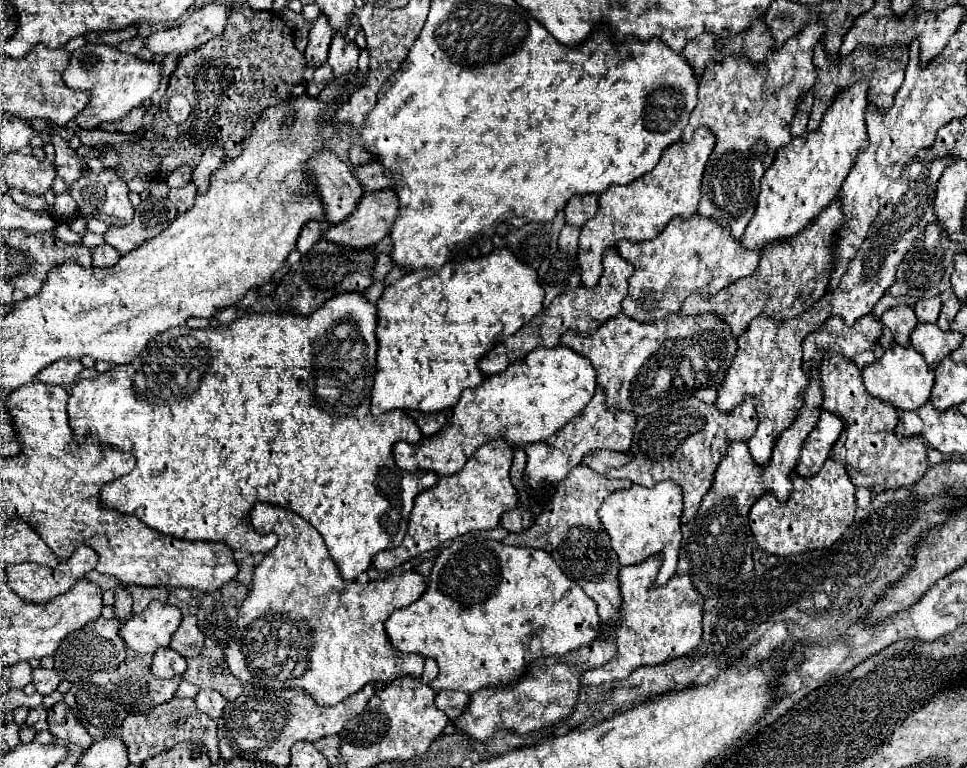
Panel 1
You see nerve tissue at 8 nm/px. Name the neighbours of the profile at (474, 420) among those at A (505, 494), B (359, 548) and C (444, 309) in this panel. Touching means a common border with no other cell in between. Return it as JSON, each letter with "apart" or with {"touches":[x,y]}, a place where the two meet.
{"A":{"touches":[474,452]},"B":{"touches":[409,470]},"C":{"touches":[467,388]}}

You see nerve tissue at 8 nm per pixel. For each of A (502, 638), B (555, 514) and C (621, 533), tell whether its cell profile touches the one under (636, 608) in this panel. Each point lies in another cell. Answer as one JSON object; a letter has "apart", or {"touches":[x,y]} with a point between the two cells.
{"A":{"touches":[599,629]},"B":{"touches":[620,597]},"C":{"touches":[656,573]}}

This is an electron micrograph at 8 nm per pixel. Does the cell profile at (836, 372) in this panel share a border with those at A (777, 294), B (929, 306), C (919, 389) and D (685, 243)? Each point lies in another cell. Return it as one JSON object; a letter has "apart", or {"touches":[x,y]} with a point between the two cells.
{"A":"apart","B":"apart","C":{"touches":[874,396]},"D":"apart"}

